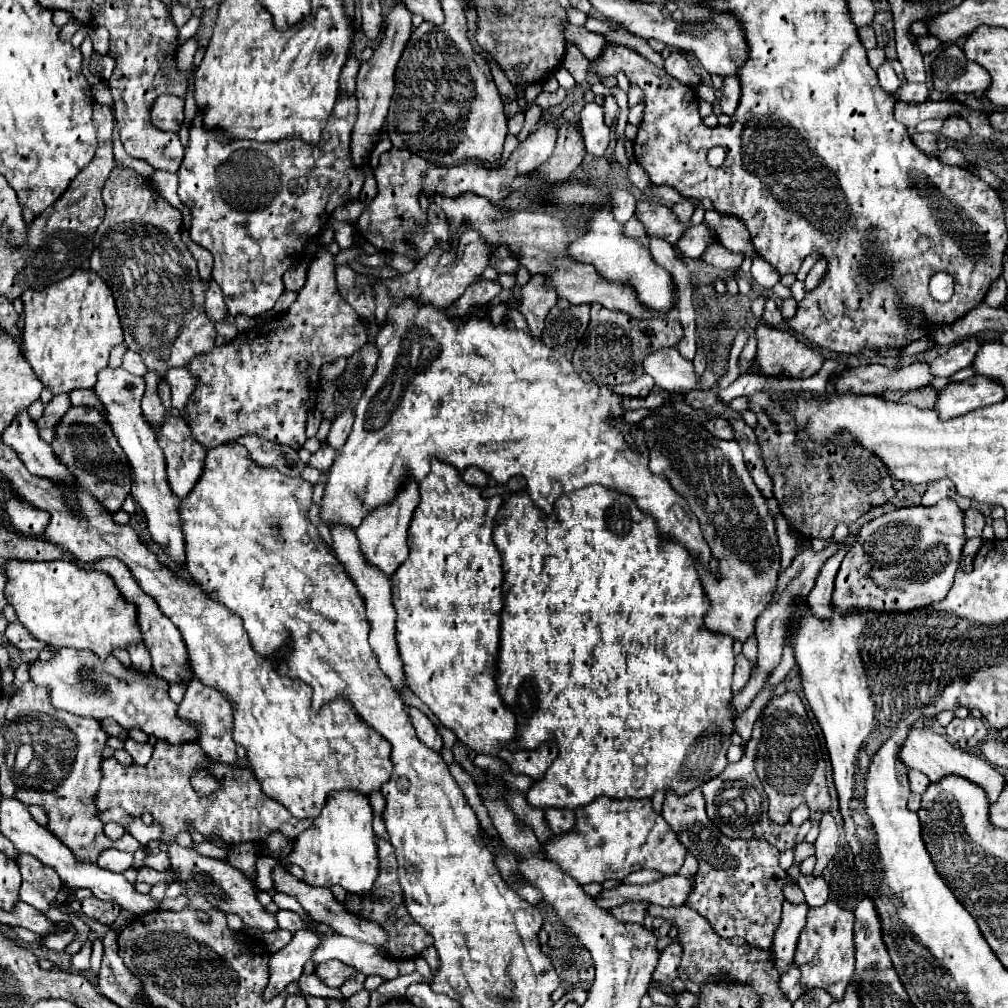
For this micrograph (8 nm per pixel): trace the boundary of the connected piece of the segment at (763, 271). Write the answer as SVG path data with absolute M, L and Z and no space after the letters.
M752 257L752 277L754 277L754 281L758 283L758 285L762 285L762 287L774 287L778 281L780 281L780 277L778 277L778 273L770 267L770 263L766 263L762 257Z

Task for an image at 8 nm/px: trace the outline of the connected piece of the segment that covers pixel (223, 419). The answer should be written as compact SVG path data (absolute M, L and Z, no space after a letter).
M320 245L314 261L308 267L306 285L298 293L298 299L286 313L264 323L256 341L252 341L252 331L238 333L232 341L214 347L214 351L206 351L206 355L196 355L194 359L190 359L188 371L198 377L198 383L186 403L184 415L188 417L188 425L192 429L194 439L206 449L216 447L220 443L236 441L242 435L258 435L262 439L270 439L274 443L288 445L294 449L300 449L304 445L306 417L308 411L316 407L320 365L332 363L338 357L350 357L354 351L358 351L358 347L368 343L362 319L342 299L336 287L334 269L334 255L324 245Z

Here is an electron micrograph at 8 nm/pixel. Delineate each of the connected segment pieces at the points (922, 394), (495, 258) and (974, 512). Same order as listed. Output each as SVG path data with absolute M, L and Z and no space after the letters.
M926 385L926 387L914 389L914 391L888 391L888 393L882 393L882 397L890 399L890 401L898 401L898 403L912 403L920 409L926 409L926 407L934 405L934 399L938 399L938 391L940 389Z
M498 249L494 251L494 255L490 255L490 267L496 269L498 273L514 273L518 269L518 261L514 259L514 255L510 255L510 251Z
M968 509L966 511L966 535L968 537L976 537L976 535L982 535L982 529L984 529L984 513L980 509Z

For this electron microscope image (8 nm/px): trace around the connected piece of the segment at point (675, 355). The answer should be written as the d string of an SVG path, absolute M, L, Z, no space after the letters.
M662 347L650 353L644 363L644 371L654 377L656 385L670 391L670 397L664 402L674 401L675 393L688 393L698 389L692 361L684 359L676 347Z

